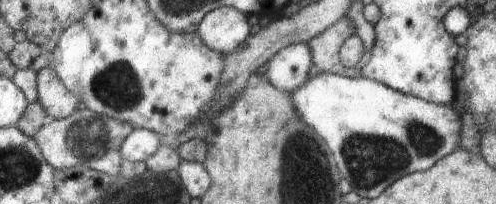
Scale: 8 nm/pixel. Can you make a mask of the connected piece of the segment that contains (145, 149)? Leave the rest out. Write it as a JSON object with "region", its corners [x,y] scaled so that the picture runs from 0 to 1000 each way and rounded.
{"region":[[[272,627],[250,681],[242,735],[248,779],[292,789],[325,721],[321,657],[296,627]]]}

